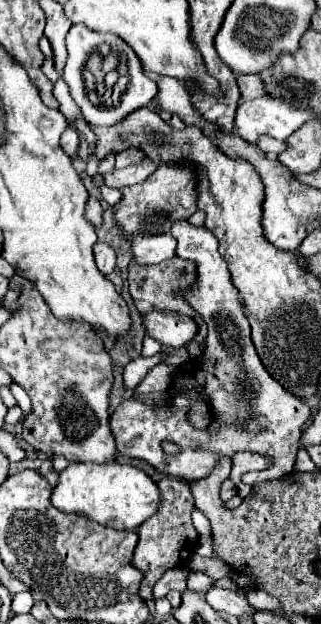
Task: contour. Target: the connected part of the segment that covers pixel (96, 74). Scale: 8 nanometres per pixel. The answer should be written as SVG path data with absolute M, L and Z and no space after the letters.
M74 24L66 36L66 48L68 62L62 70L62 78L86 122L110 126L126 118L130 112L150 104L156 96L156 82L144 74L142 62L138 62L134 50L130 50L120 36L94 32L84 24Z

